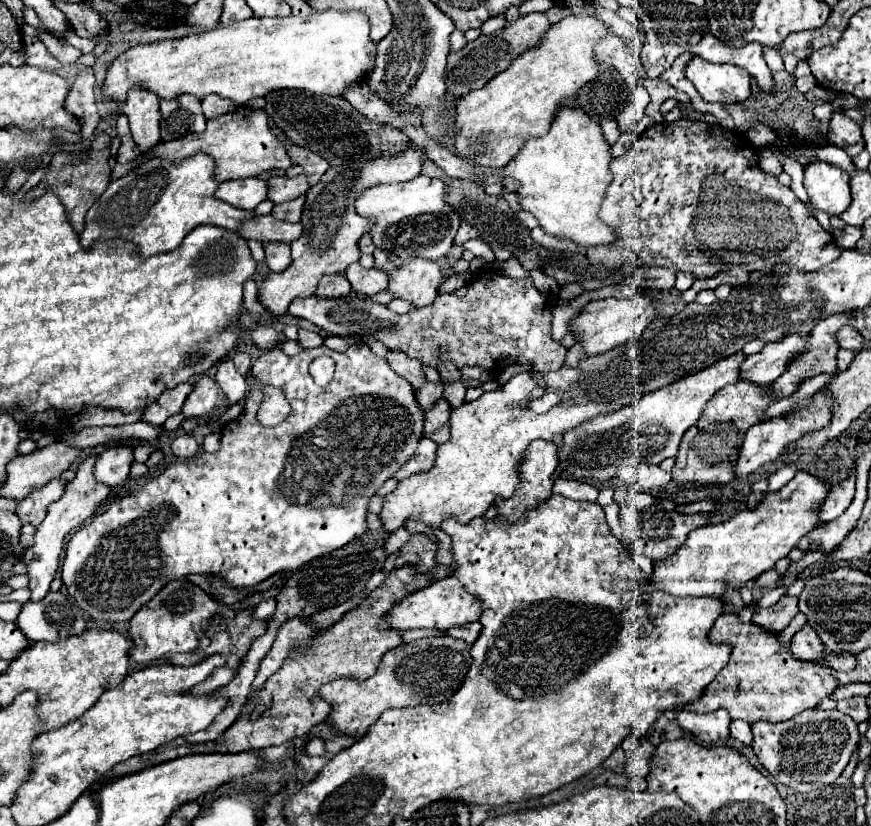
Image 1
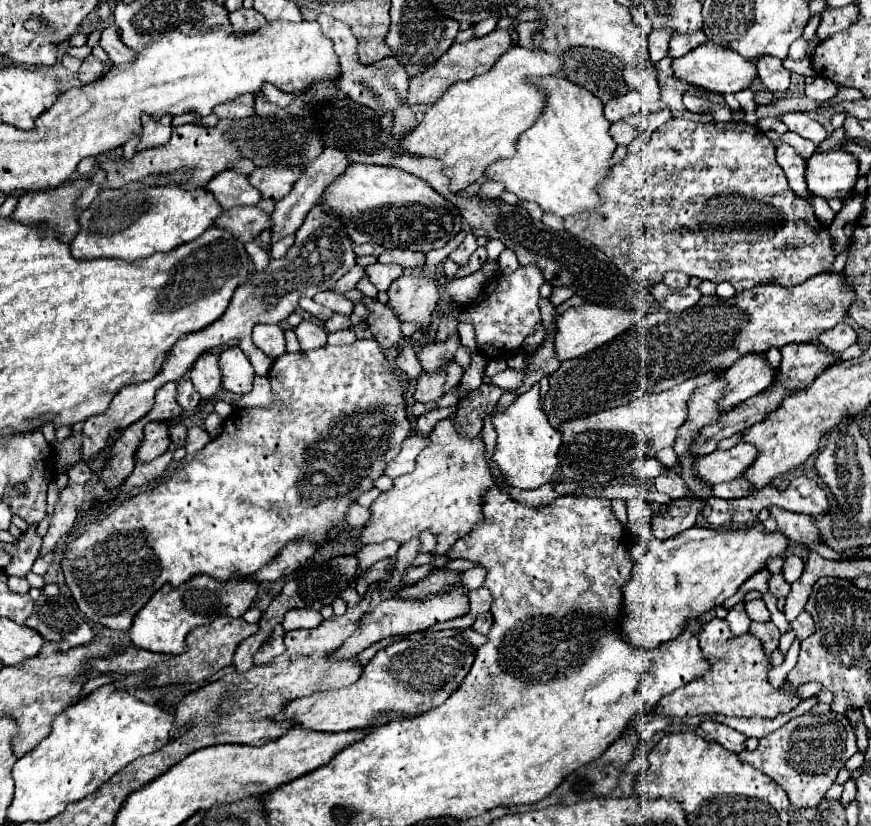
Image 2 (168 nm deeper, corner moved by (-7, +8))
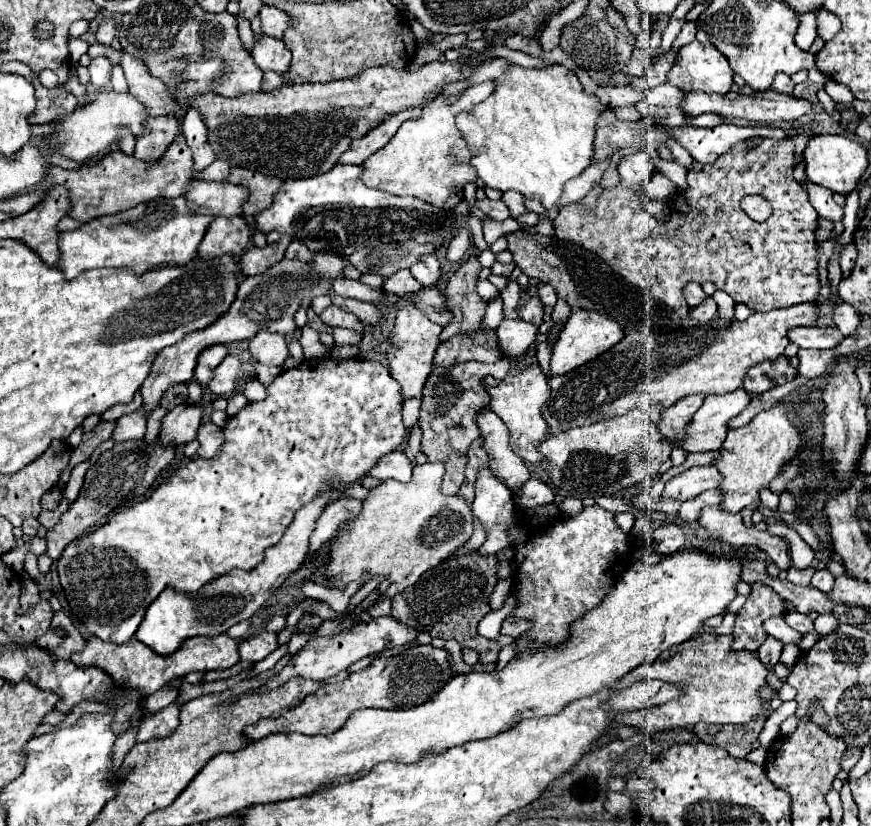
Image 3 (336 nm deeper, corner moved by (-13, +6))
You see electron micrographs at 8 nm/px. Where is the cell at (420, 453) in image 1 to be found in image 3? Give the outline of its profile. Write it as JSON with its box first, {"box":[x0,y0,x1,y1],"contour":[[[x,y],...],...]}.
{"box":[369,452,413,482],"contour":[[[389,452],[377,460],[373,470],[369,470],[369,476],[379,478],[379,480],[399,480],[399,482],[409,482],[411,478],[413,464],[407,460],[403,452]]]}

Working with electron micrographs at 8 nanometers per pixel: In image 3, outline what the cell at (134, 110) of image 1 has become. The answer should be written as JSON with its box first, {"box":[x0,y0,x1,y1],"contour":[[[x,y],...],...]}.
{"box":[135,118,179,166],"contour":[[[149,118],[143,126],[143,134],[137,136],[135,144],[135,158],[143,160],[145,164],[153,166],[157,158],[165,154],[173,138],[179,136],[179,122],[177,118]]]}

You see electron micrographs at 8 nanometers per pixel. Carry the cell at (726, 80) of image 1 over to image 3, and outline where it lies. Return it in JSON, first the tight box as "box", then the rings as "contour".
{"box":[667,42,733,94],"contour":[[[691,42],[679,50],[667,82],[683,92],[703,90],[709,94],[725,94],[733,86],[733,70],[711,42]]]}

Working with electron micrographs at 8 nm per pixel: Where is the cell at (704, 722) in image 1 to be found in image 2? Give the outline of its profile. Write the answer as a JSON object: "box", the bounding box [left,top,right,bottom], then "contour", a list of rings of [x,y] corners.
{"box":[699,718,745,752],"contour":[[[707,718],[707,720],[703,720],[701,724],[699,724],[699,728],[705,732],[705,734],[709,734],[713,740],[717,740],[721,746],[725,746],[727,750],[731,750],[731,752],[741,752],[741,750],[745,750],[745,734],[741,734],[741,732],[737,732],[737,730],[733,730],[733,728],[729,728],[729,726],[725,726],[725,724],[719,724],[719,722],[713,722],[711,718]]]}

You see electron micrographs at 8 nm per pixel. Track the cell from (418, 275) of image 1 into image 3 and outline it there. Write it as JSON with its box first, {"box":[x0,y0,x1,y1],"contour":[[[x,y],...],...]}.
{"box":[387,302,441,400],"contour":[[[405,302],[395,318],[395,326],[393,332],[389,334],[387,342],[391,344],[391,348],[387,350],[387,360],[389,360],[389,372],[391,376],[399,382],[401,386],[401,396],[403,400],[409,398],[421,398],[421,390],[425,384],[425,378],[429,376],[431,368],[433,368],[433,356],[435,350],[439,346],[439,334],[441,334],[441,326],[433,324],[423,312],[419,312],[411,302]]]}

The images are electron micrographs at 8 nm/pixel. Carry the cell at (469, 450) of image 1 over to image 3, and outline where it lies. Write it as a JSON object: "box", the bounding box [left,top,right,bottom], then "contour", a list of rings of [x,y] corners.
{"box":[325,462,473,598],"contour":[[[441,462],[423,464],[423,466],[415,464],[413,476],[407,484],[397,480],[385,480],[369,492],[359,516],[353,522],[347,522],[347,526],[343,526],[339,534],[331,540],[329,564],[325,576],[333,584],[333,588],[345,590],[345,586],[351,582],[359,582],[363,586],[369,580],[373,580],[373,576],[383,576],[389,582],[387,598],[393,598],[395,594],[401,594],[407,586],[413,586],[425,570],[449,558],[459,546],[463,546],[471,538],[473,512],[463,498],[441,494],[443,470],[445,468],[441,466]]]}

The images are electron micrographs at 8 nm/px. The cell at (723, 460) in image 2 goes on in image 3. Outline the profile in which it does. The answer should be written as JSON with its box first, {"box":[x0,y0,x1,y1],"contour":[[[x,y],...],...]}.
{"box":[663,466,721,502],"contour":[[[693,466],[675,478],[671,478],[663,488],[663,498],[673,498],[679,502],[691,500],[699,496],[705,490],[717,488],[717,482],[721,480],[721,474],[713,470],[713,466]]]}

